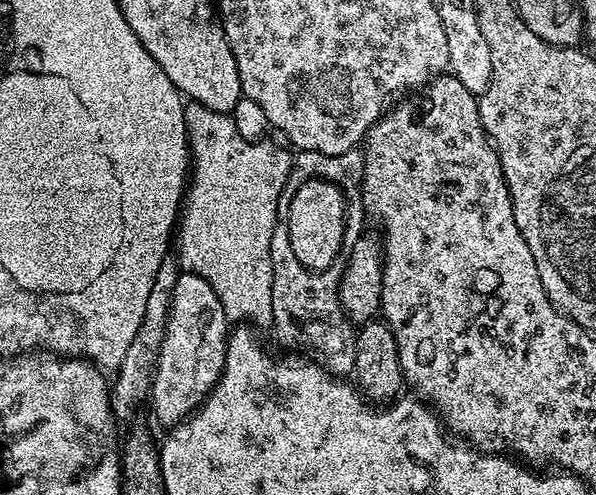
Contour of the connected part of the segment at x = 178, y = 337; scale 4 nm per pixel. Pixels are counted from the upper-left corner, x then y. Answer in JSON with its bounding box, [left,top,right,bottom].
[151,272,231,427]

